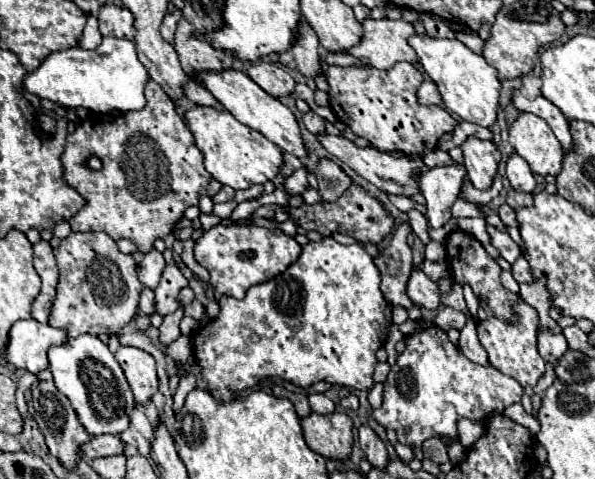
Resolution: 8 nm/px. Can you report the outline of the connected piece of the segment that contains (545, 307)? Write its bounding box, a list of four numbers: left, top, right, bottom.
[519,281,561,333]

